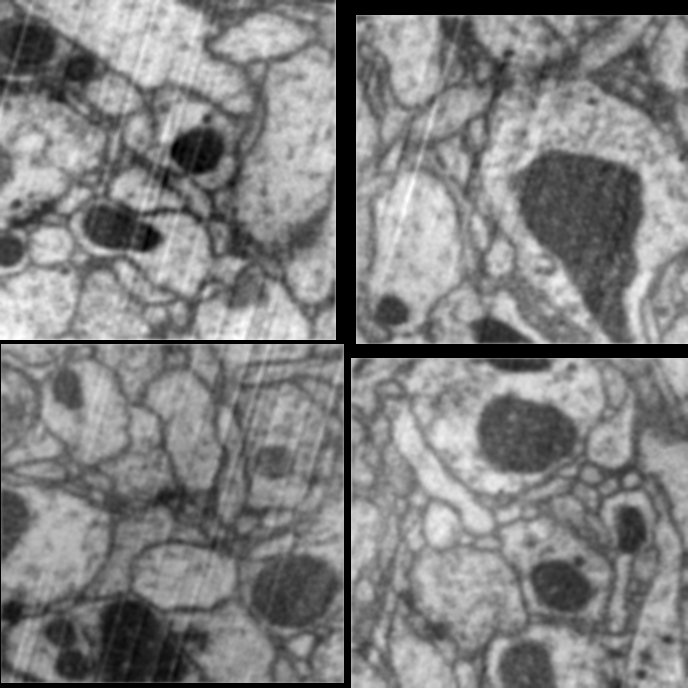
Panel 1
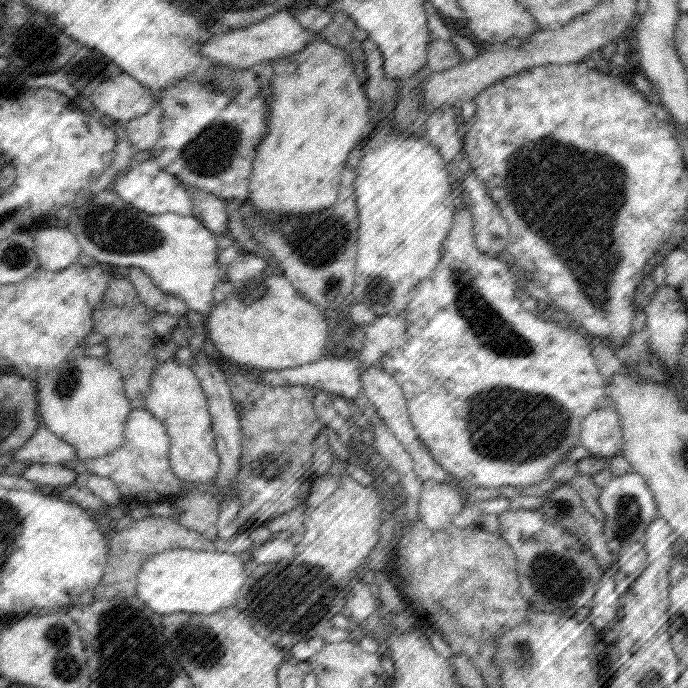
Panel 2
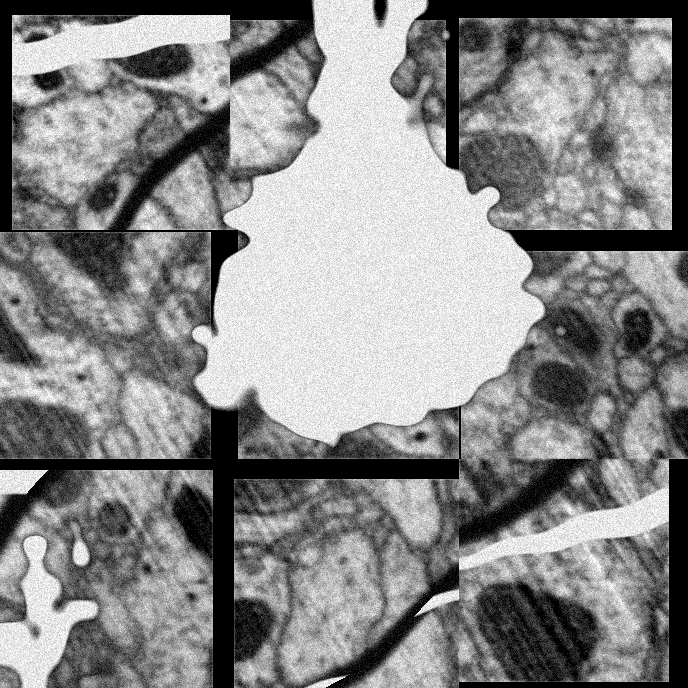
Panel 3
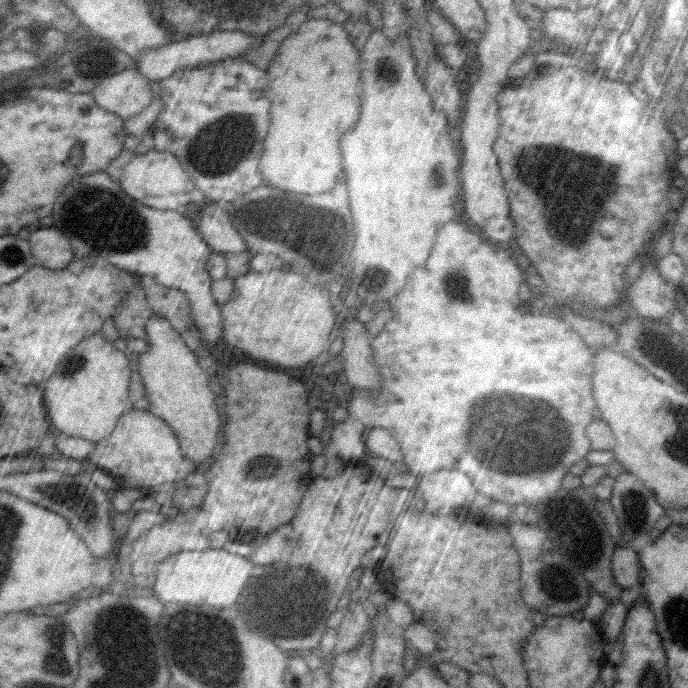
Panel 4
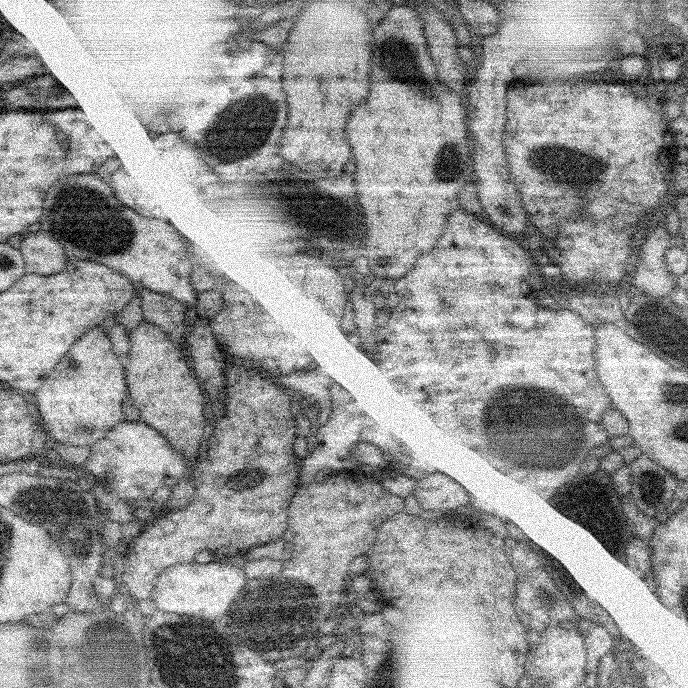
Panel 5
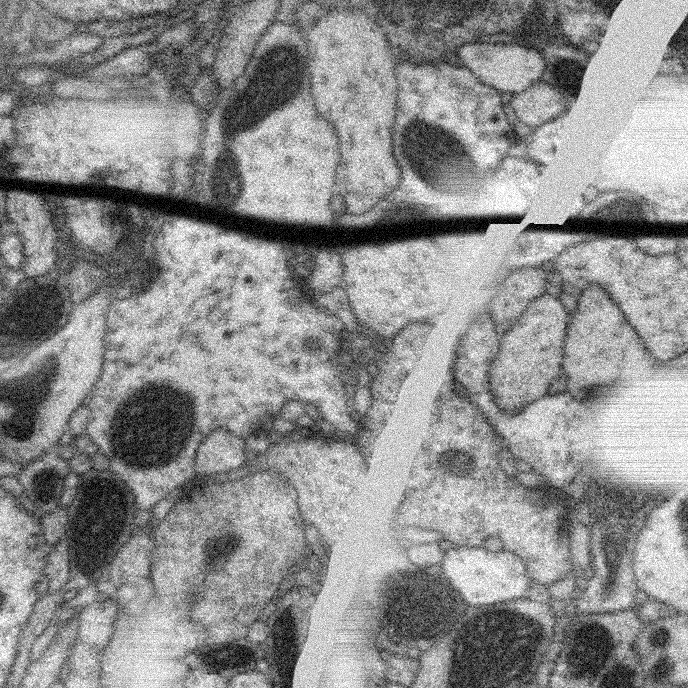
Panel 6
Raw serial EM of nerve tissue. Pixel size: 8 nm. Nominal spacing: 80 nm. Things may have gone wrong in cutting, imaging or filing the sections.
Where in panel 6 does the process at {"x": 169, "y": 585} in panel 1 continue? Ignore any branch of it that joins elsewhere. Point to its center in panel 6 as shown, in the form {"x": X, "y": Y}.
{"x": 482, "y": 577}

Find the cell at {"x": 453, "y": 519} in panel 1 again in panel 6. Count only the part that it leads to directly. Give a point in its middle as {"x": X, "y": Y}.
{"x": 220, "y": 452}

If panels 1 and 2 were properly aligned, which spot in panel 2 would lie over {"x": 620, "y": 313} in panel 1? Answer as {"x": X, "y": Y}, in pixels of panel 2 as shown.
{"x": 608, "y": 298}

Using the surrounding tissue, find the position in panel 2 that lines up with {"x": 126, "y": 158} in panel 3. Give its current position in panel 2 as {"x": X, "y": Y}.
{"x": 92, "y": 334}

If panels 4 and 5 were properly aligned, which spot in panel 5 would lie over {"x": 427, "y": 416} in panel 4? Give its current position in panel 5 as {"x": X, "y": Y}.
{"x": 439, "y": 404}

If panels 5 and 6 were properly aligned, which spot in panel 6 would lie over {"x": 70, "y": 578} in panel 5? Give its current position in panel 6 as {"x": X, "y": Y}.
{"x": 625, "y": 567}

